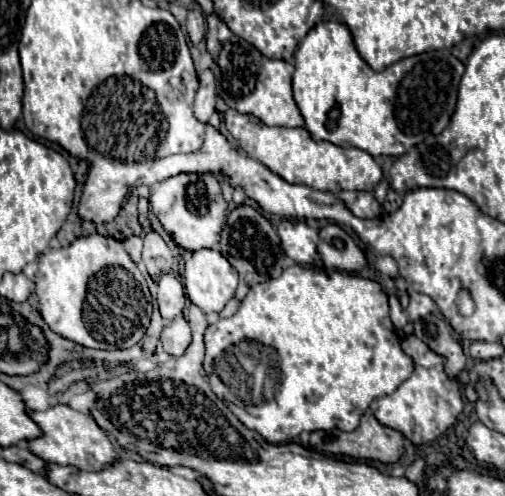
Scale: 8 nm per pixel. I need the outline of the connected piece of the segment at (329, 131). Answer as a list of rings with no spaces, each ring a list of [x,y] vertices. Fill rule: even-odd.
[[[319,22],[307,32],[295,52],[295,74],[293,74],[293,98],[305,120],[305,128],[313,140],[325,140],[337,146],[355,146],[369,152],[373,158],[379,156],[401,156],[411,146],[419,144],[427,132],[439,134],[455,110],[457,88],[465,66],[449,50],[433,50],[395,62],[389,70],[373,72],[369,64],[359,56],[353,38],[341,22]]]

